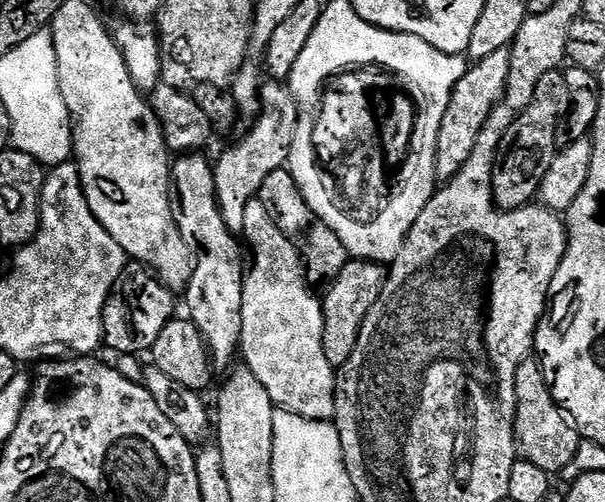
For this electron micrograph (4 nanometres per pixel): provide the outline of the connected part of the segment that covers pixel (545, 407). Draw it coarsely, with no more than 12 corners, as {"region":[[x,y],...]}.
{"region":[[543,365],[517,366],[515,446],[562,474],[581,443]]}

